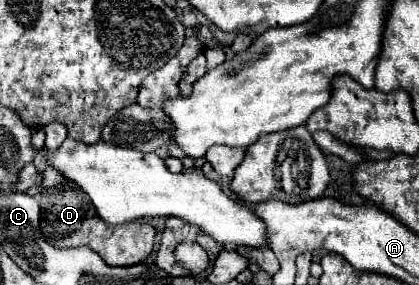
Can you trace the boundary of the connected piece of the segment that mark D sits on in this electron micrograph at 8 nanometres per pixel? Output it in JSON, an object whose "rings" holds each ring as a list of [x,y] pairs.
{"rings":[[[61,180],[55,188],[41,194],[41,232],[47,242],[57,248],[87,246],[97,252],[109,266],[133,266],[149,258],[155,246],[155,228],[145,222],[129,222],[107,226],[95,212],[91,200],[69,180]]]}

